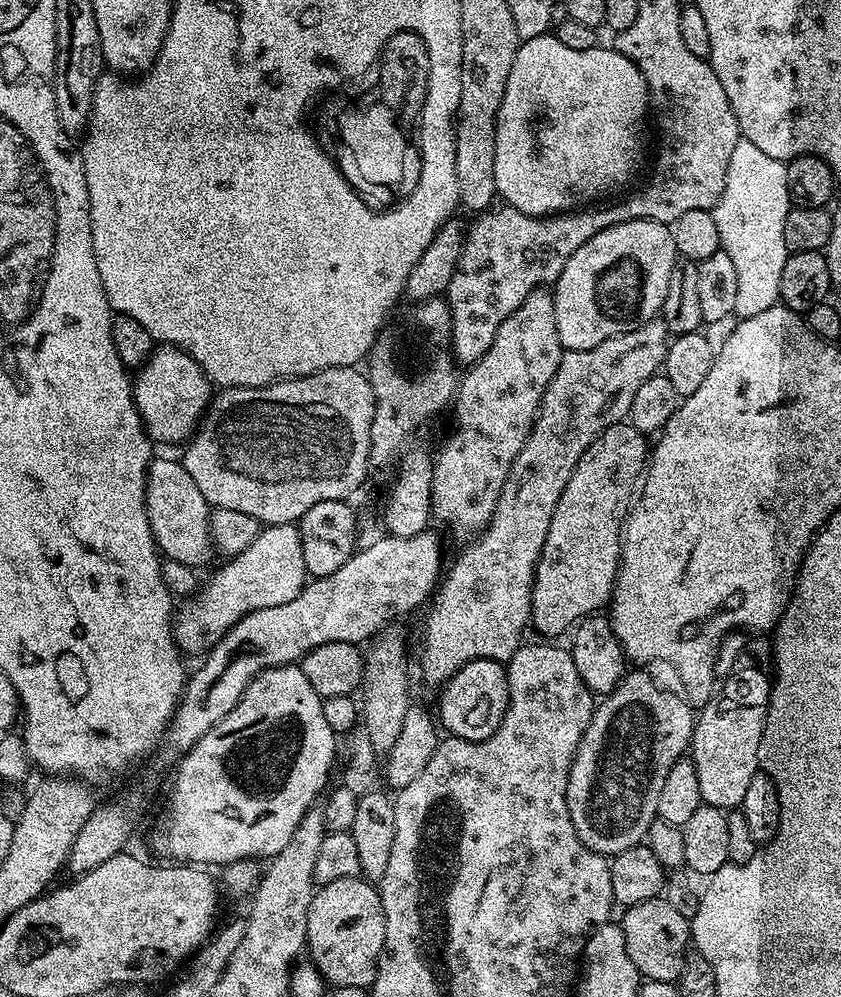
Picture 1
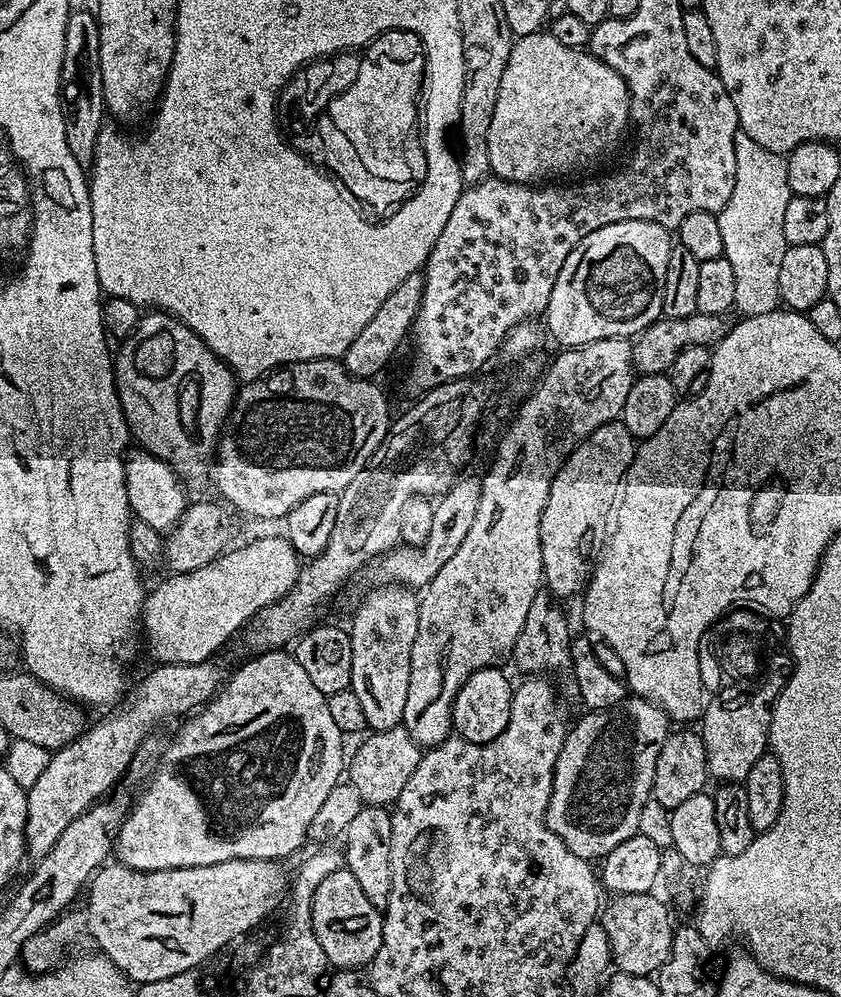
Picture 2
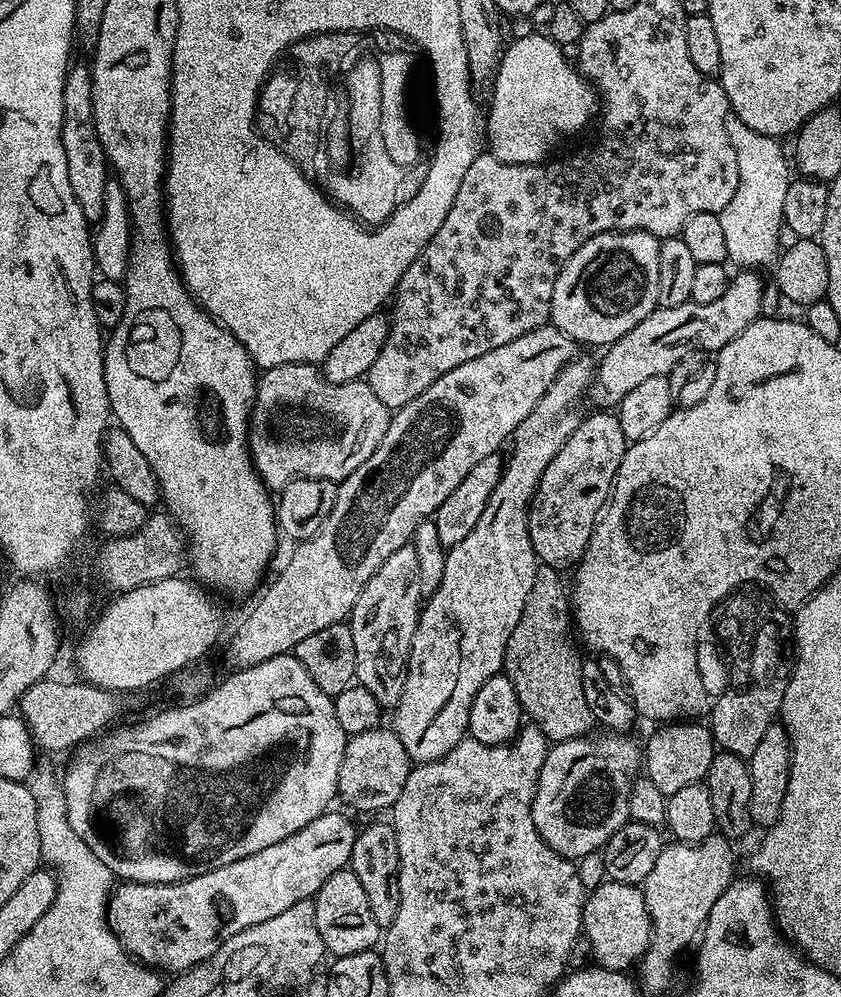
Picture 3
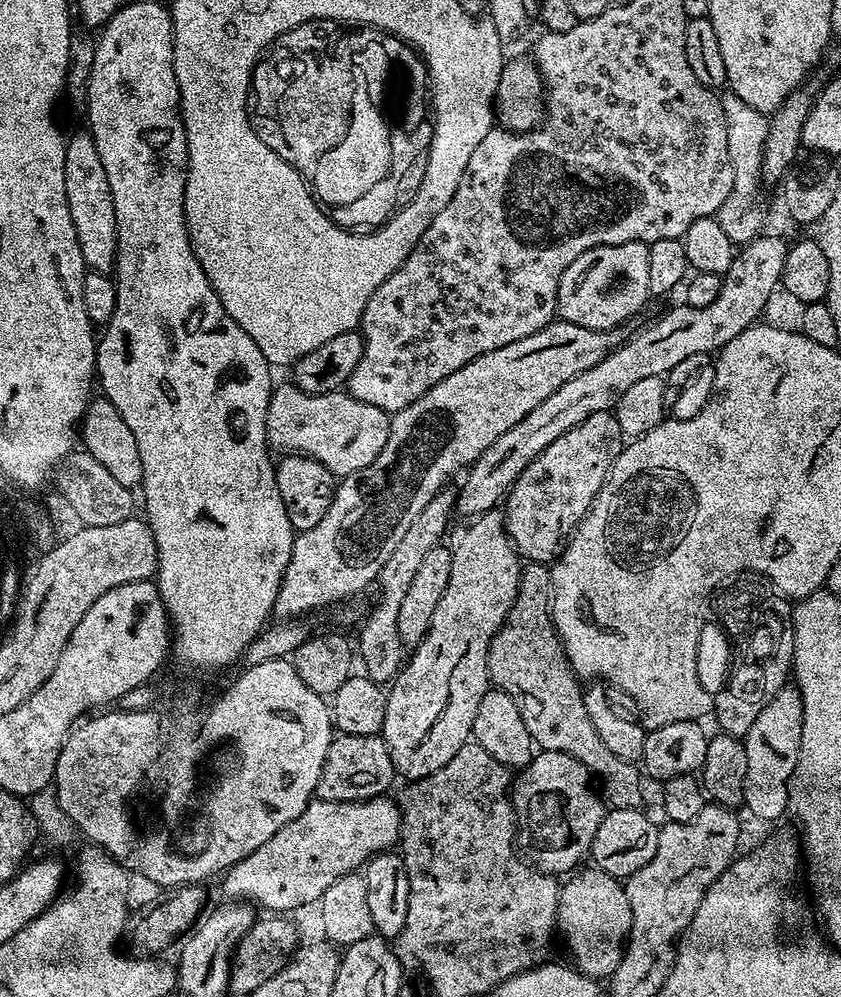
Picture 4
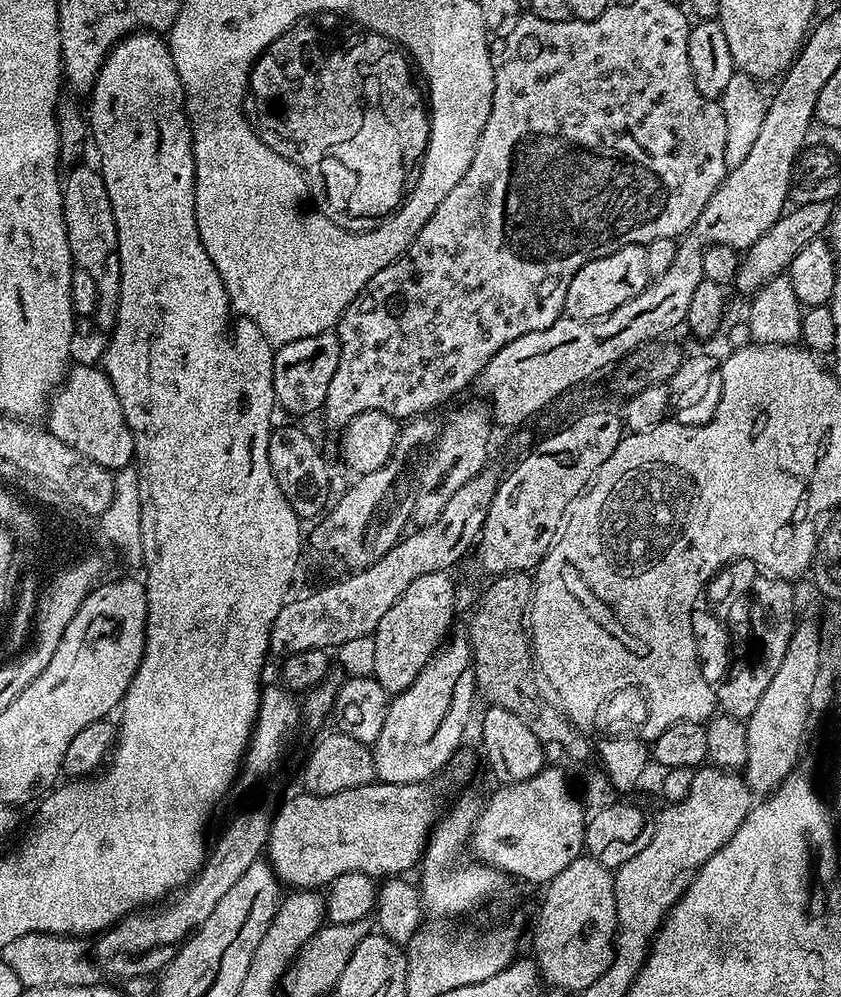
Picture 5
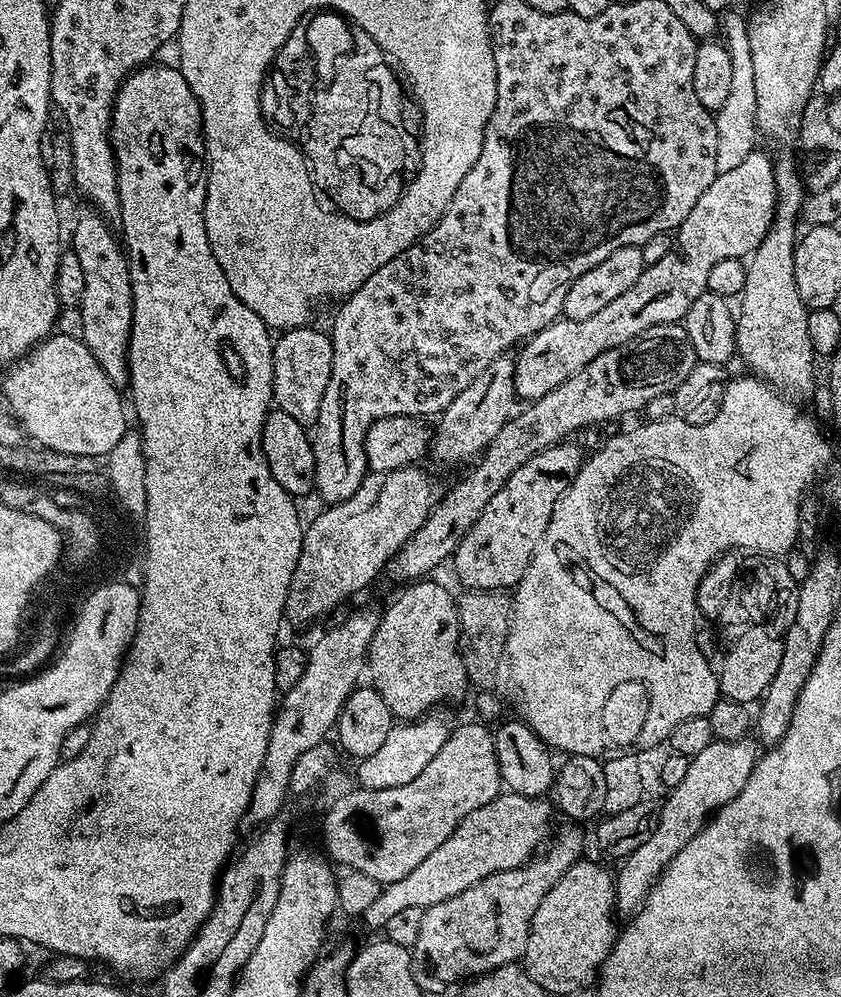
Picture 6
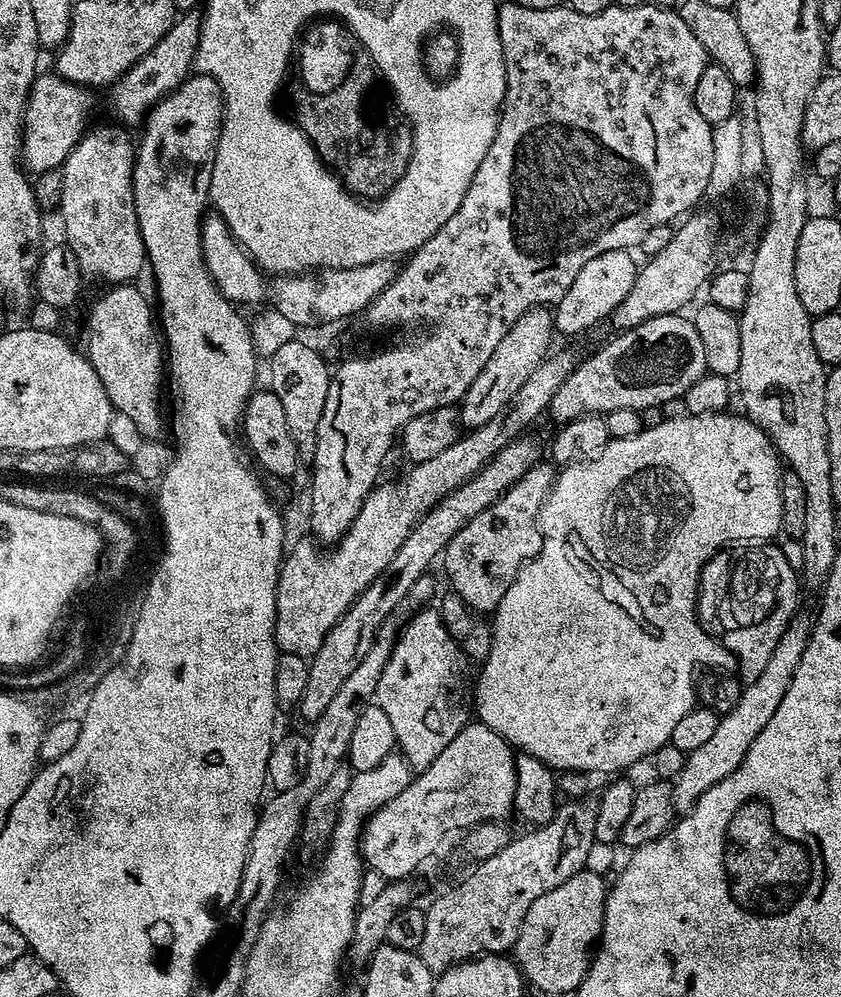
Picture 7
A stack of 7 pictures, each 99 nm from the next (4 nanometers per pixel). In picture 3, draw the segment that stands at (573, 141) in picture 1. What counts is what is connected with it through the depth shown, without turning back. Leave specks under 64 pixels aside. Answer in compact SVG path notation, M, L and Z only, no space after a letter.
M547 34L520 36L505 47L490 84L492 105L486 108L486 144L491 155L497 156L502 162L539 164L547 161L555 153L552 151L556 148L556 136L572 136L582 131L591 120L593 123L598 112L598 93L570 60L568 65L564 52L565 49L555 44Z

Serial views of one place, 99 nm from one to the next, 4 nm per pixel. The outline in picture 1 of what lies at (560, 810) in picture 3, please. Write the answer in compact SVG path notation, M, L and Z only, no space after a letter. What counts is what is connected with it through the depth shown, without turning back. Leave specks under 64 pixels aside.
M632 670L621 680L620 685L603 697L604 700L595 705L592 710L592 717L586 726L586 730L582 734L582 738L576 747L576 753L572 759L570 766L570 774L566 782L566 806L570 814L570 822L574 822L574 830L578 834L578 838L586 847L595 852L599 852L605 858L611 858L616 853L633 848L634 845L641 843L648 835L648 828L653 820L657 819L656 811L658 810L658 794L662 794L662 785L666 783L666 774L670 772L670 766L674 766L674 762L678 762L689 751L692 743L692 726L694 723L694 709L683 695L675 696L672 692L667 692L664 688L659 688L650 677L647 671Z

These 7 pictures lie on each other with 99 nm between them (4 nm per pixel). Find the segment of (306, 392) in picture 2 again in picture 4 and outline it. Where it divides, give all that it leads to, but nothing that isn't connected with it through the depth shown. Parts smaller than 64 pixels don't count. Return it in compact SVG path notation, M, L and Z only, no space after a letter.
M291 382L277 383L272 389L266 414L266 434L269 445L280 454L296 453L320 460L332 471L333 477L343 478L370 466L386 446L389 413L378 406L355 400L347 391L308 394Z

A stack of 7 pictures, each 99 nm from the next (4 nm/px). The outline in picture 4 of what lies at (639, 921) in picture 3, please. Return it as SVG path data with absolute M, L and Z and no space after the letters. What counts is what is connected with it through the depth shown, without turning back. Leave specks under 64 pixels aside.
M588 866L585 872L580 871L573 871L563 881L556 927L568 943L571 963L591 980L603 981L611 978L614 970L618 970L618 962L622 962L628 931L632 928L632 911L623 883L617 877L595 866Z

